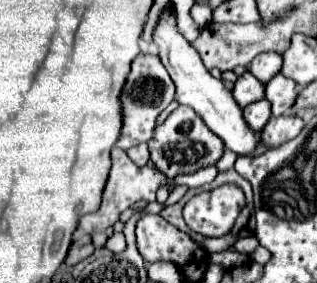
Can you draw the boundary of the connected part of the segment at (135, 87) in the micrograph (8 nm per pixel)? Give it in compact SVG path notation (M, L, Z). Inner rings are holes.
M138 56L132 62L132 70L128 74L124 94L122 94L124 126L122 126L122 134L116 142L116 146L124 150L124 148L138 146L142 142L150 142L154 136L156 118L172 100L174 100L174 86L172 86L168 72L162 66L162 62L156 56Z

